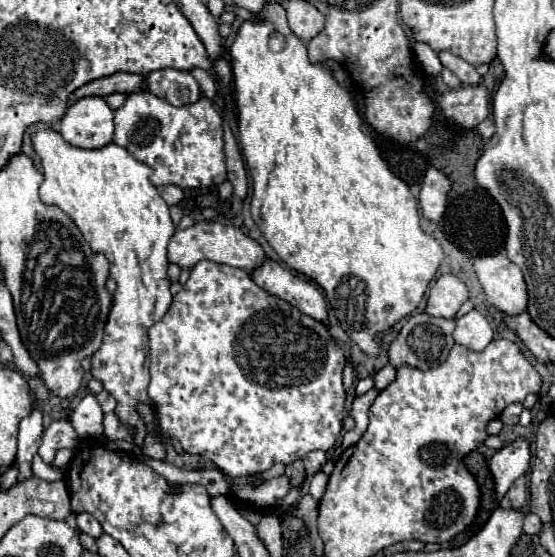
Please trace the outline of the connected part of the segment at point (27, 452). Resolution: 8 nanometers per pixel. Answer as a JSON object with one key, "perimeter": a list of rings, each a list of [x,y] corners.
{"perimeter":[[[32,410],[26,418],[22,418],[20,432],[18,432],[16,464],[20,466],[20,476],[18,476],[20,482],[32,476],[32,456],[38,452],[38,446],[42,442],[42,434],[44,434],[42,412]]]}

